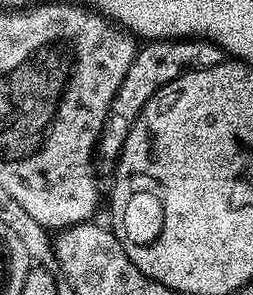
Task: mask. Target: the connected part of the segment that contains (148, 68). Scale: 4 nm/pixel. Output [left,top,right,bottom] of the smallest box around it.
[111,40,225,124]

